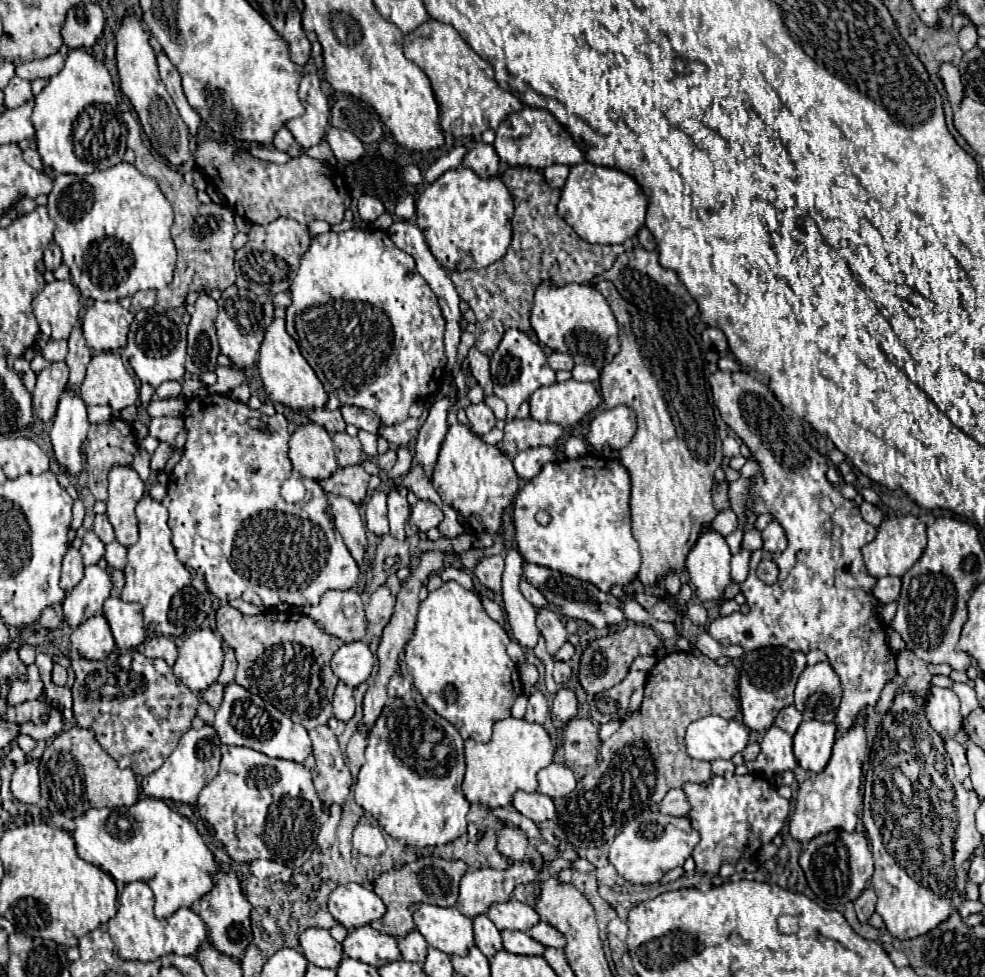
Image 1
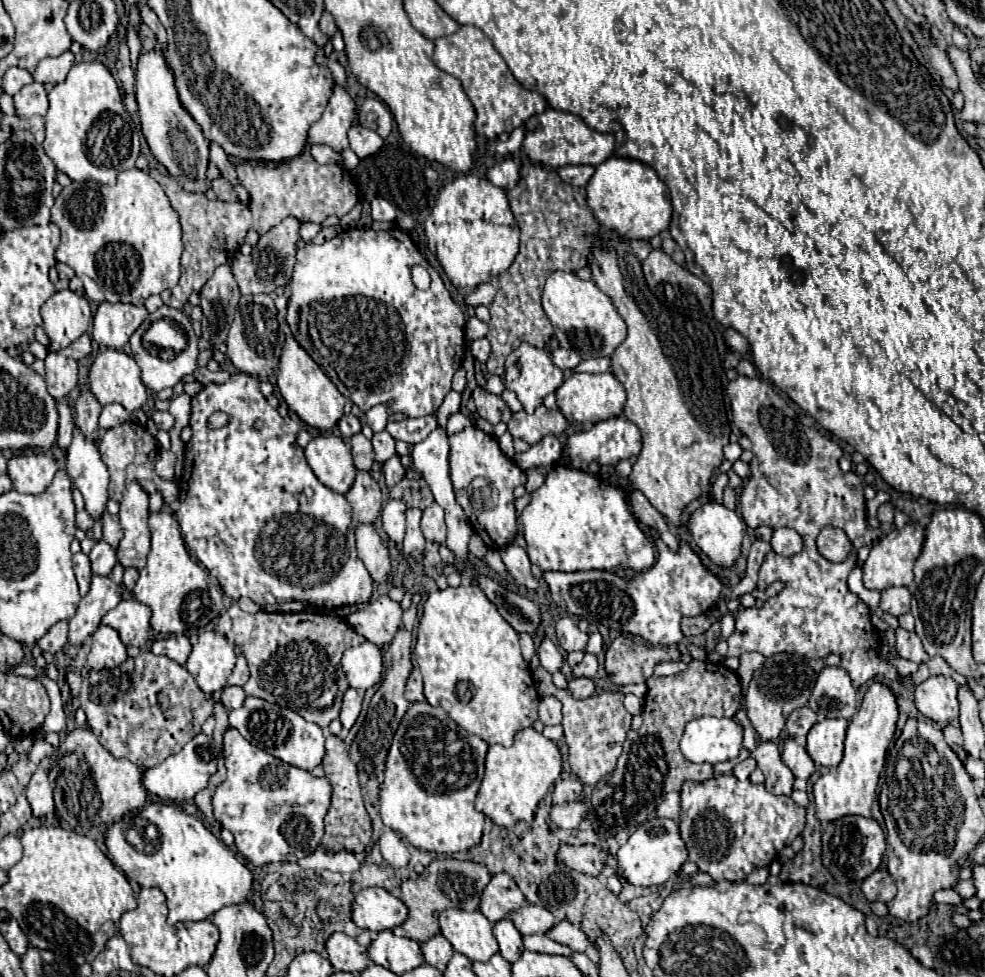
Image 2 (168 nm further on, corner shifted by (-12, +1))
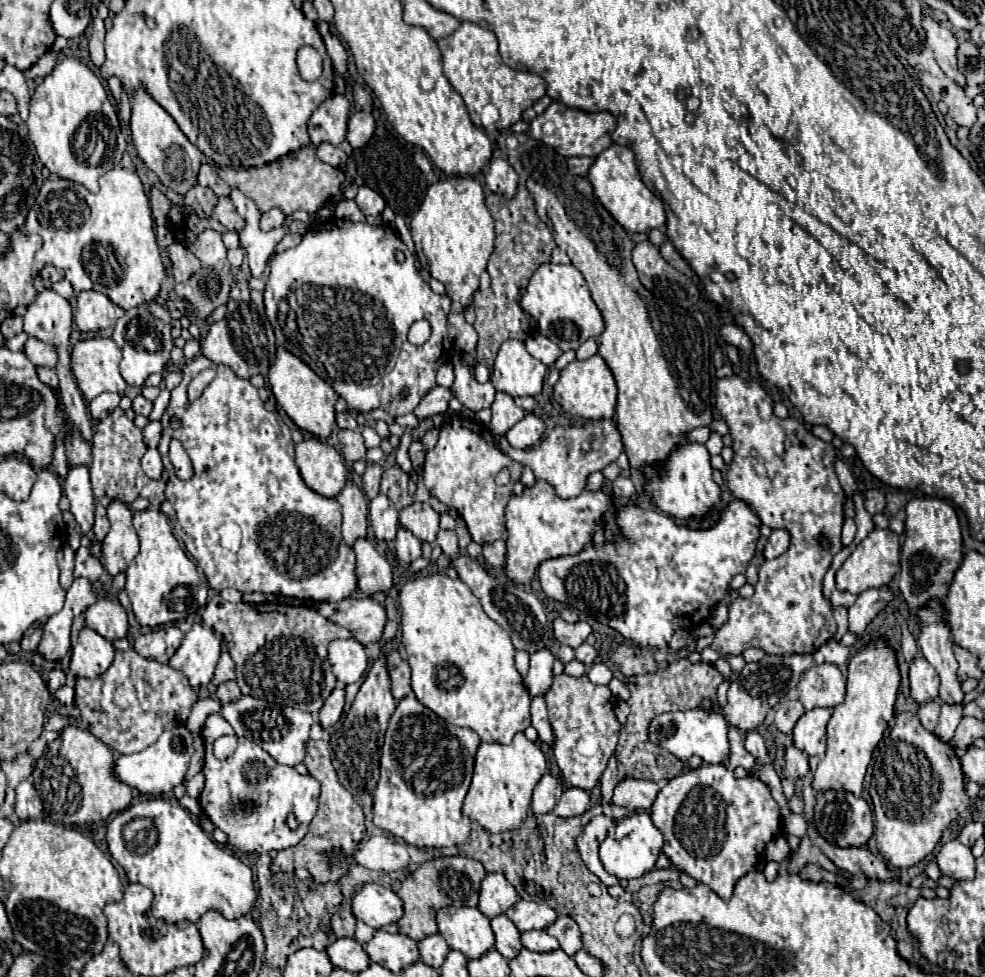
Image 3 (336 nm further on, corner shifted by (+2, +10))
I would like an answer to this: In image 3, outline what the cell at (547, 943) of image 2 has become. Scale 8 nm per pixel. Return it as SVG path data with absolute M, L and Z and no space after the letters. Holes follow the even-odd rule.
M529 930L529 932L523 932L521 934L521 942L527 950L533 950L533 952L553 952L553 950L559 950L559 942L549 936L545 930Z

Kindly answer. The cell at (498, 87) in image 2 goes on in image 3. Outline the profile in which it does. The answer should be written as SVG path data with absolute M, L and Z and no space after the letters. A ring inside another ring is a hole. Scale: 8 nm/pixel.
M461 22L455 34L437 40L437 44L443 54L443 74L465 100L469 116L475 126L481 126L479 114L483 106L493 104L501 114L497 130L511 128L521 120L521 114L527 108L531 108L539 98L543 98L547 92L545 80L539 74L519 72L503 64L497 48L497 36L491 30L485 30L473 22Z

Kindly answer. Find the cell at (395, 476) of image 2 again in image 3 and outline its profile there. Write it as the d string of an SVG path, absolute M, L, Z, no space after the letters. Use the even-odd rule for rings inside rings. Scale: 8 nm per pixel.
M369 464L363 474L363 492L369 500L373 500L379 494L381 474L383 474L383 466L379 466L379 464Z

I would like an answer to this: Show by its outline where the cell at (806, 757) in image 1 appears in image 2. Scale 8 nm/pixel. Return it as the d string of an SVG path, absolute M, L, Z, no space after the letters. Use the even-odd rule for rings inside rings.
M823 719L811 727L807 735L807 753L817 765L837 767L841 763L847 725L847 719Z

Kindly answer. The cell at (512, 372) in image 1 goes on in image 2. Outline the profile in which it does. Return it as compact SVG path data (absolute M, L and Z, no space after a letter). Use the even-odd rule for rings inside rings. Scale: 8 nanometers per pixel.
M521 343L505 361L503 383L517 395L523 409L527 413L533 413L543 403L543 397L553 393L563 383L563 371L555 367L555 363L551 361L551 353L547 349L537 349L529 343Z

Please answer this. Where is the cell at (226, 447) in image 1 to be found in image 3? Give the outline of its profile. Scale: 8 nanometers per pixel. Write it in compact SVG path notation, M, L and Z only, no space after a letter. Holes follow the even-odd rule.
M203 354L181 366L181 384L171 390L171 400L161 416L163 436L157 446L167 472L167 500L175 506L177 518L173 522L175 536L183 540L189 554L197 560L197 568L203 570L213 590L235 588L241 594L263 592L283 594L299 600L325 600L339 602L357 590L355 554L341 538L341 506L335 498L323 498L299 476L295 466L295 444L291 432L279 412L269 412L259 398L257 388L249 380L241 380L229 366L209 362ZM205 368L213 368L217 376L203 390L203 394L189 402L187 386ZM177 416L181 428L173 430L169 418ZM177 438L189 454L195 476L191 480L179 480L169 460L169 442Z

